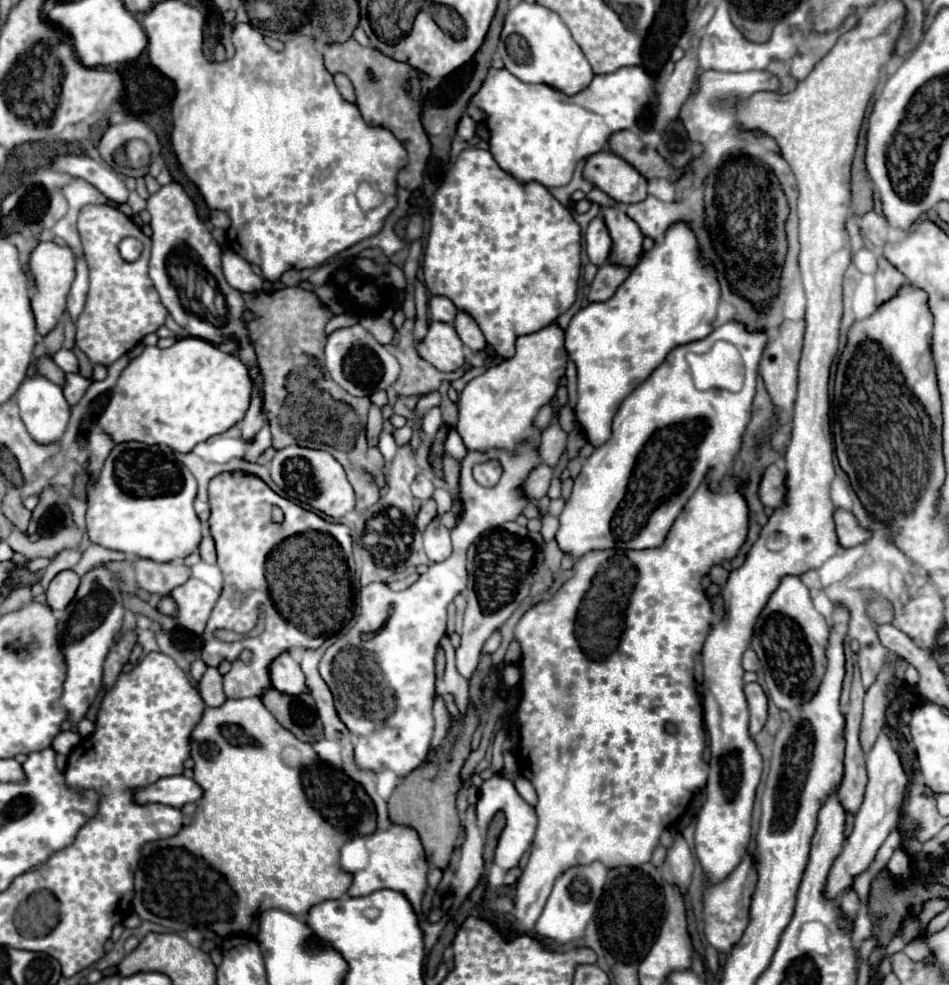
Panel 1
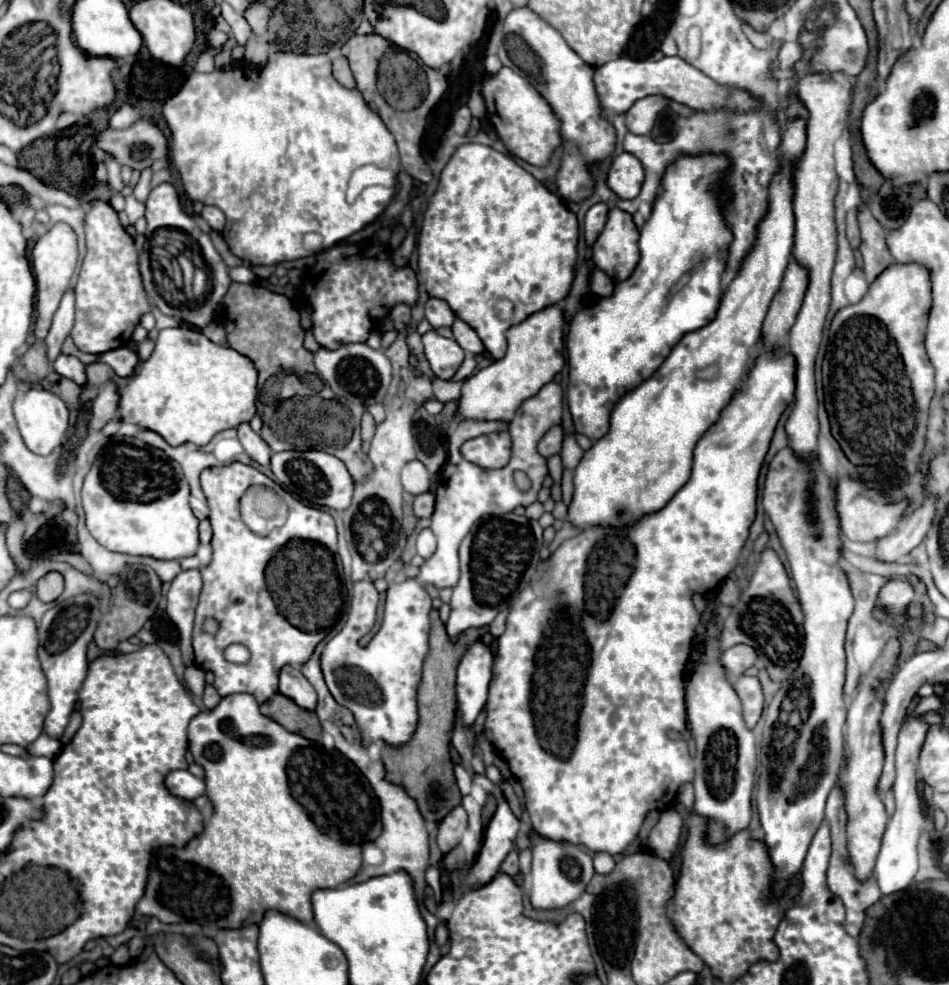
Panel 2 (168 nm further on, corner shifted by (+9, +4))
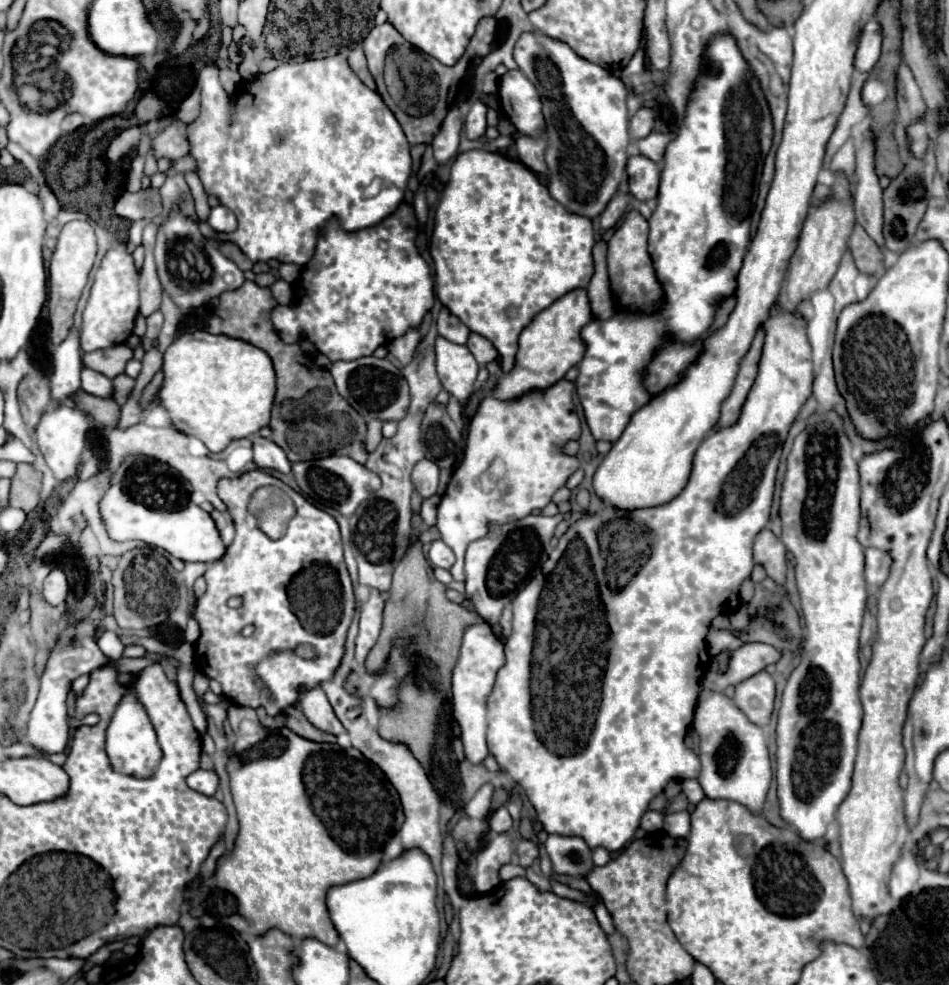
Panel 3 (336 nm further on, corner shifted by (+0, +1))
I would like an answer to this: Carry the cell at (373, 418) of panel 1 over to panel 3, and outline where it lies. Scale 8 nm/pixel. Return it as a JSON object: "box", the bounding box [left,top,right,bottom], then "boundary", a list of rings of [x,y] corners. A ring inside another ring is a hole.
{"box":[365,420,383,450],"boundary":[[[369,420],[367,422],[367,438],[365,438],[365,446],[367,450],[375,450],[377,444],[383,440],[383,434],[381,434],[381,422],[375,422],[375,420]]]}

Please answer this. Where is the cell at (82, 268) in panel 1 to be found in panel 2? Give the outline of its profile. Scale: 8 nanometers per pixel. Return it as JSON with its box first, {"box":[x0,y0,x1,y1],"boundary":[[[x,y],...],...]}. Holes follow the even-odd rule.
{"box":[44,289,74,363],"boundary":[[[68,289],[64,293],[62,301],[60,301],[58,311],[54,313],[48,337],[44,339],[46,347],[48,347],[48,359],[50,359],[50,363],[54,361],[54,355],[60,355],[60,347],[62,347],[64,339],[68,337],[72,325],[74,325],[74,291]]]}

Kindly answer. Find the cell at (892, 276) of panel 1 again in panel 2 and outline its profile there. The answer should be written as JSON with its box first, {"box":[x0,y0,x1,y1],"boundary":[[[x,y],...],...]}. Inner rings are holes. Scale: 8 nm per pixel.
{"box":[858,205,894,283],"boundary":[[[866,205],[860,207],[858,221],[860,221],[860,231],[862,231],[860,253],[864,257],[864,275],[866,275],[866,281],[872,283],[886,267],[894,263],[894,259],[884,241],[886,229],[872,217]]]}

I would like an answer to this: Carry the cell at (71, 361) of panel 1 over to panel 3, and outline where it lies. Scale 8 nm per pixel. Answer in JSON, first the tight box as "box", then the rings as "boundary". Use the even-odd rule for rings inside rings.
{"box":[81,368,113,398],"boundary":[[[83,368],[81,370],[81,388],[93,396],[99,396],[99,398],[113,398],[113,380],[95,372],[95,370],[89,370],[89,368]]]}

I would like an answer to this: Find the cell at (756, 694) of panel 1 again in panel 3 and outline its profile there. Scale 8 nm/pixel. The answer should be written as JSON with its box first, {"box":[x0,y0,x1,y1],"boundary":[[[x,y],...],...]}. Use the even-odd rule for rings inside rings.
{"box":[735,672,775,726],"boundary":[[[759,672],[735,686],[735,706],[757,726],[765,726],[773,712],[775,680],[767,672]]]}

